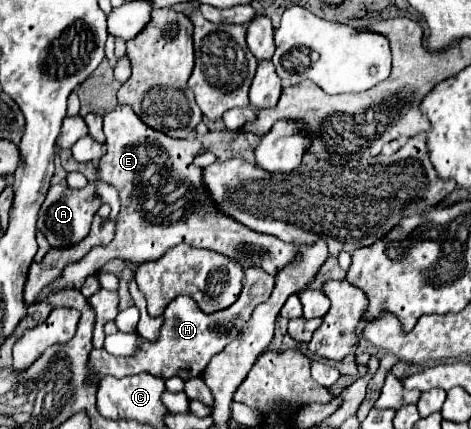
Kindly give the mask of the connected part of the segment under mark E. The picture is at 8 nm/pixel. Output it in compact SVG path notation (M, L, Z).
M117 105L113 111L105 115L105 145L107 153L99 161L99 177L109 181L119 191L121 211L117 215L117 235L113 243L107 247L91 249L81 261L67 265L59 279L49 283L35 303L47 299L55 289L81 289L85 277L95 275L107 261L111 259L129 259L131 263L155 261L167 249L185 243L191 247L213 249L217 253L225 253L233 257L243 267L261 265L267 273L275 273L285 265L285 261L293 261L293 245L285 243L277 237L253 233L245 229L245 225L237 225L229 217L221 217L221 213L213 213L213 205L209 205L209 197L201 189L201 169L193 165L193 153L201 149L199 139L171 139L163 133L149 129L127 105Z

